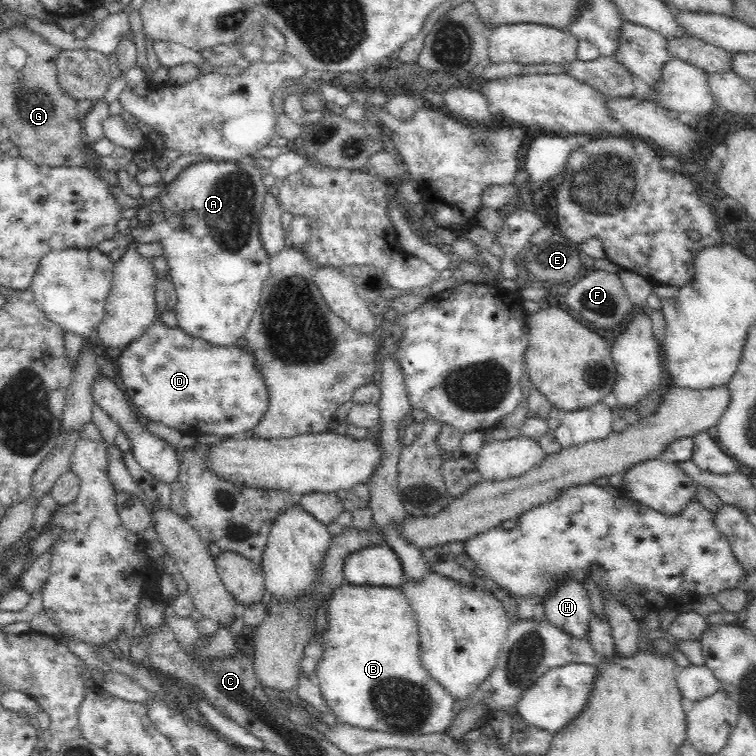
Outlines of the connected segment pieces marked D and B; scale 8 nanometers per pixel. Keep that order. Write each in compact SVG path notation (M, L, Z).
M159 317L144 335L130 342L121 356L115 359L115 367L125 386L123 390L140 414L148 421L164 424L196 438L210 434L239 437L249 434L260 423L268 408L268 389L254 364L255 357L249 350L236 346L211 346L204 340L186 335L180 328L166 328Z
M346 582L337 587L327 602L327 625L321 643L323 644L323 657L319 660L316 677L319 680L322 696L327 707L337 720L354 727L370 731L387 732L390 734L403 735L429 735L434 733L444 733L444 730L450 726L453 721L452 706L455 699L448 691L429 675L429 672L420 662L420 641L418 623L416 622L416 613L412 610L403 589L398 587L383 587L370 585L352 585Z

